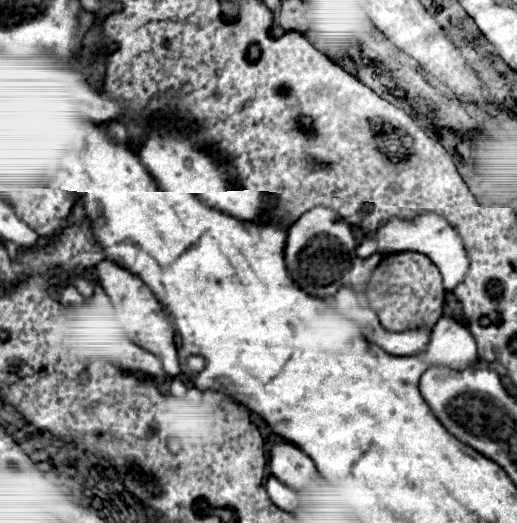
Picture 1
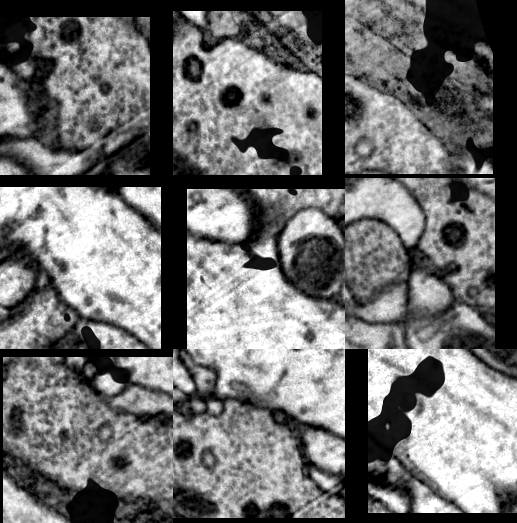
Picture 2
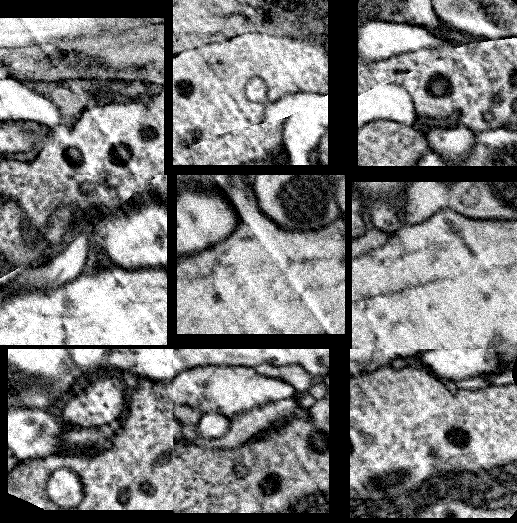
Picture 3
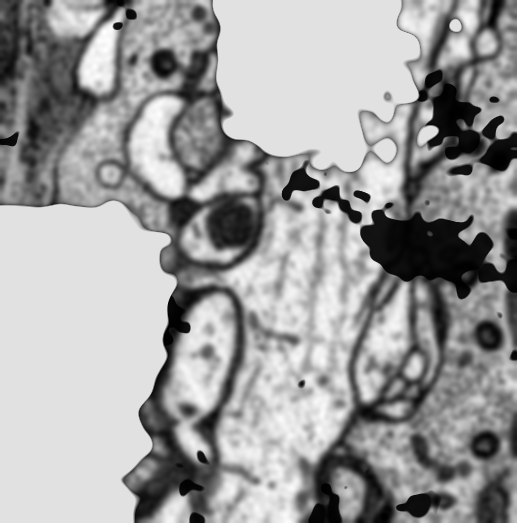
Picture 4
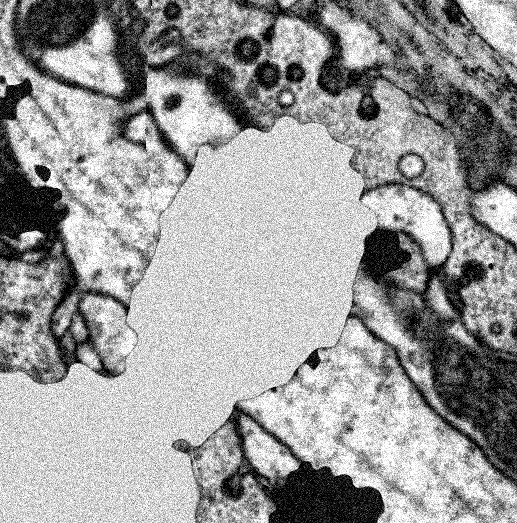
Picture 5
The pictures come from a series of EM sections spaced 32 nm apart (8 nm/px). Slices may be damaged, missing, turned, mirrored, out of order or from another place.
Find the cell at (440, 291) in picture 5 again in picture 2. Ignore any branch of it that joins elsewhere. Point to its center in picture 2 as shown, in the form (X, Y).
(430, 296)

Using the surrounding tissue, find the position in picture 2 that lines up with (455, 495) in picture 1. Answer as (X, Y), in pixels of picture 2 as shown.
(516, 430)

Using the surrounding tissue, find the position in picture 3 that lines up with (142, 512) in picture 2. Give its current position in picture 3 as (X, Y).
(318, 507)

